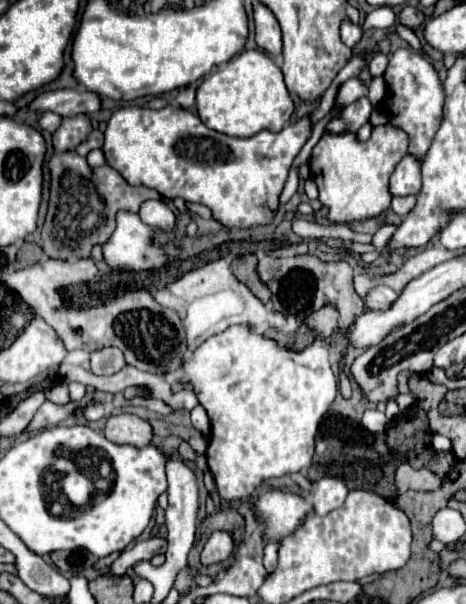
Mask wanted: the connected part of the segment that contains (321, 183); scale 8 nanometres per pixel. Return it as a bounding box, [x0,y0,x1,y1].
[311,126,407,222]

